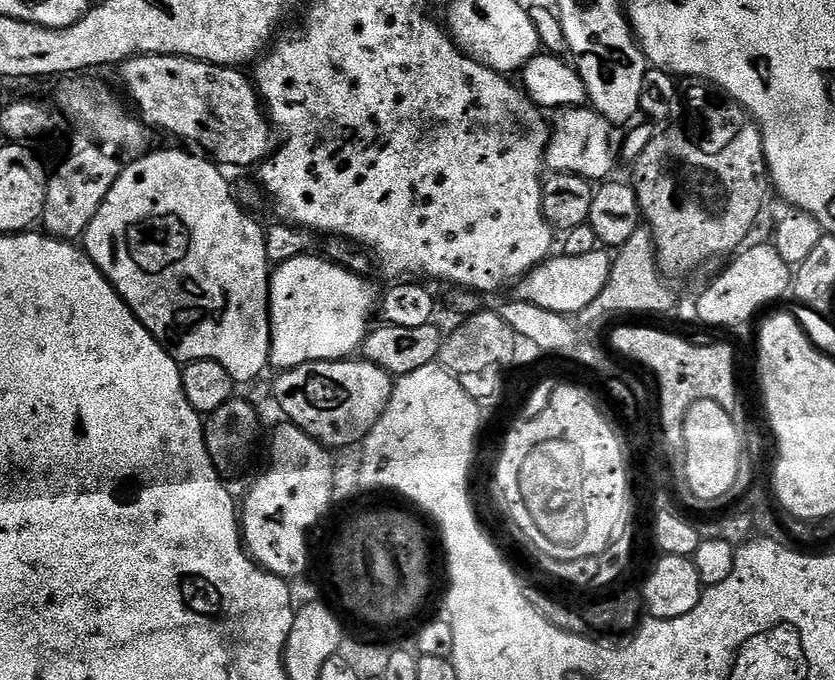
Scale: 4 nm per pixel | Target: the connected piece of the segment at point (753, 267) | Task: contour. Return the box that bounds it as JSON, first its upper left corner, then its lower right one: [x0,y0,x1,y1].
[696,243,793,324]

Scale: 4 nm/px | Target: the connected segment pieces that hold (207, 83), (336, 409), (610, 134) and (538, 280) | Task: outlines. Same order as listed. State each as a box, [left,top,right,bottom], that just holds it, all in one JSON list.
[[119,56,273,168],[272,358,393,450],[544,108,622,182],[519,250,613,316]]

